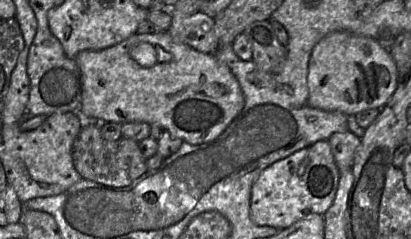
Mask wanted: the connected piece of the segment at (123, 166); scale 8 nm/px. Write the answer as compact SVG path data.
M101 124L81 128L73 143L72 158L82 178L113 187L129 186L148 171L147 159L138 142L123 136L118 140L108 141L102 136Z

